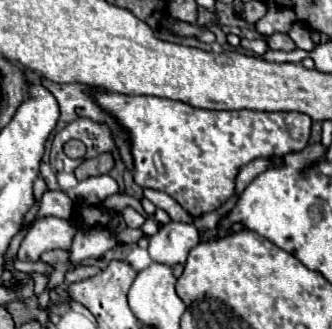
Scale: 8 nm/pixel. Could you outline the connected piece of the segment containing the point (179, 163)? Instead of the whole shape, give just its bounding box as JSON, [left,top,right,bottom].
[96,94,312,218]

